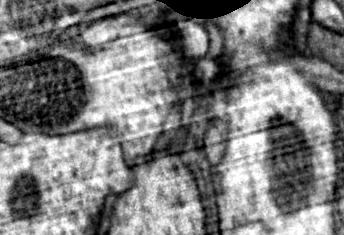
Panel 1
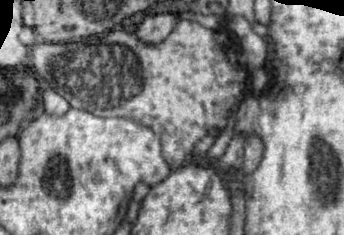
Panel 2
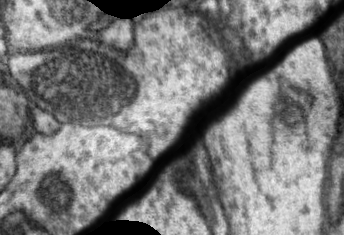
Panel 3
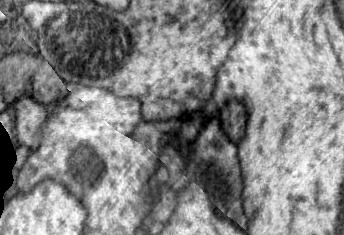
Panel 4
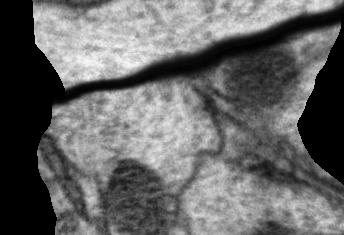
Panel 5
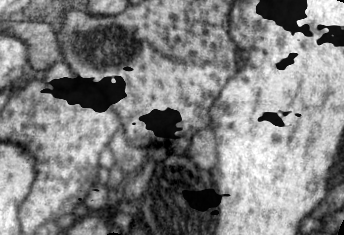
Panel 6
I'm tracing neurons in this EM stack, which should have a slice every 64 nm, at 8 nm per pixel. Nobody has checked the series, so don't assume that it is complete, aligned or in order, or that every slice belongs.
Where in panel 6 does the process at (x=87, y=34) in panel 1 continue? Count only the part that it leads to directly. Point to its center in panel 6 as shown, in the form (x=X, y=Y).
(x=104, y=4)

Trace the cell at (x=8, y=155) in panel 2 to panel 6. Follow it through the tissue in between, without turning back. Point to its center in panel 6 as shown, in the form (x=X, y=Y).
(x=10, y=55)

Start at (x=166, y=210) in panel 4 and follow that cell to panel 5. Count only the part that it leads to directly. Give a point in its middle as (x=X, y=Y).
(x=264, y=153)

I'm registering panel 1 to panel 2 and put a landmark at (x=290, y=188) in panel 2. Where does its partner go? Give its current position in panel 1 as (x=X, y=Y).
(x=257, y=176)

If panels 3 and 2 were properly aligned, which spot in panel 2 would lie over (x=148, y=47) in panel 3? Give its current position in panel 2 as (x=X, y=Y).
(x=171, y=44)

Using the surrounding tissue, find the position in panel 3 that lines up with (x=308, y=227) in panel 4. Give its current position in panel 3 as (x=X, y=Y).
(x=289, y=233)

